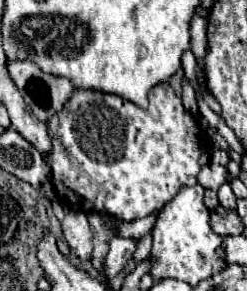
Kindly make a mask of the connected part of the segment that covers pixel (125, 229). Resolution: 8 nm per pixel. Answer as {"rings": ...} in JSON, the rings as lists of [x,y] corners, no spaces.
{"rings":[[[155,214],[147,216],[147,218],[139,218],[139,220],[131,220],[131,222],[119,222],[117,226],[117,236],[123,236],[123,238],[131,238],[131,240],[139,240],[143,238],[151,226],[155,222]]]}

